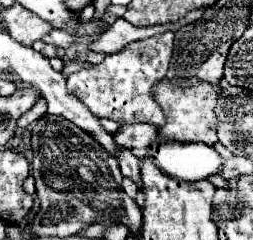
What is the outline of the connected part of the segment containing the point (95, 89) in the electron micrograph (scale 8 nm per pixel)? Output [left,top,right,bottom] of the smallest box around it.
[66,32,174,124]

